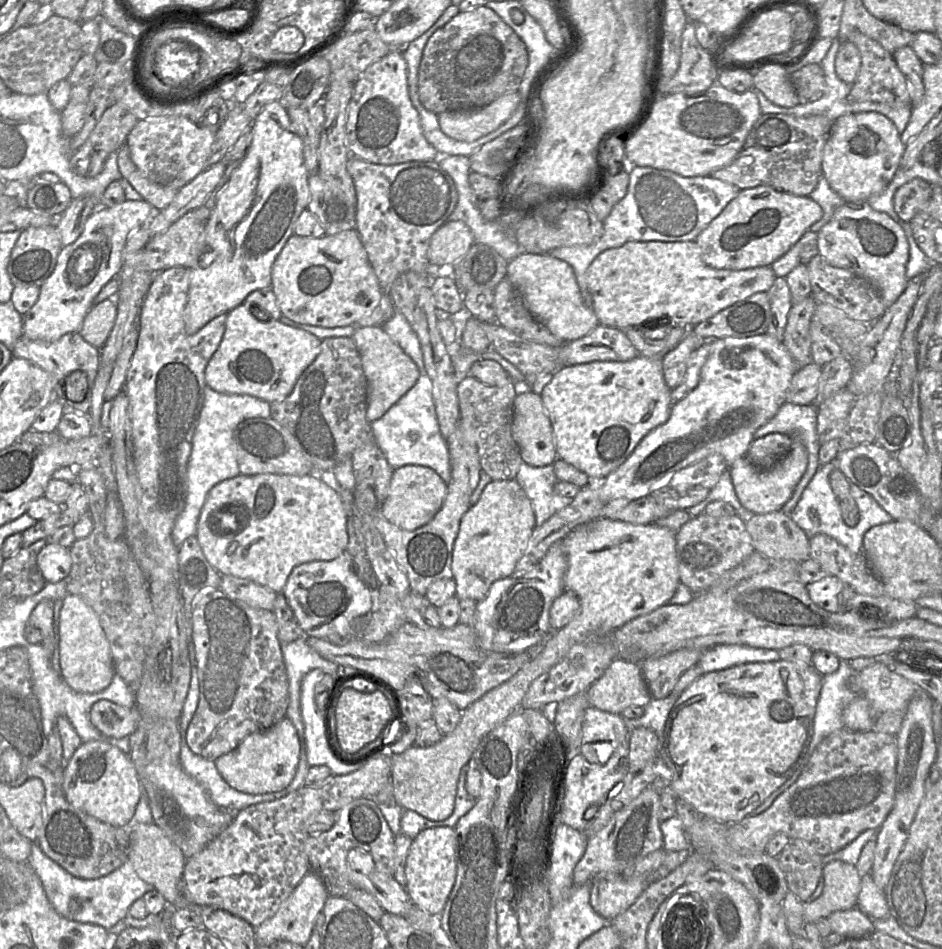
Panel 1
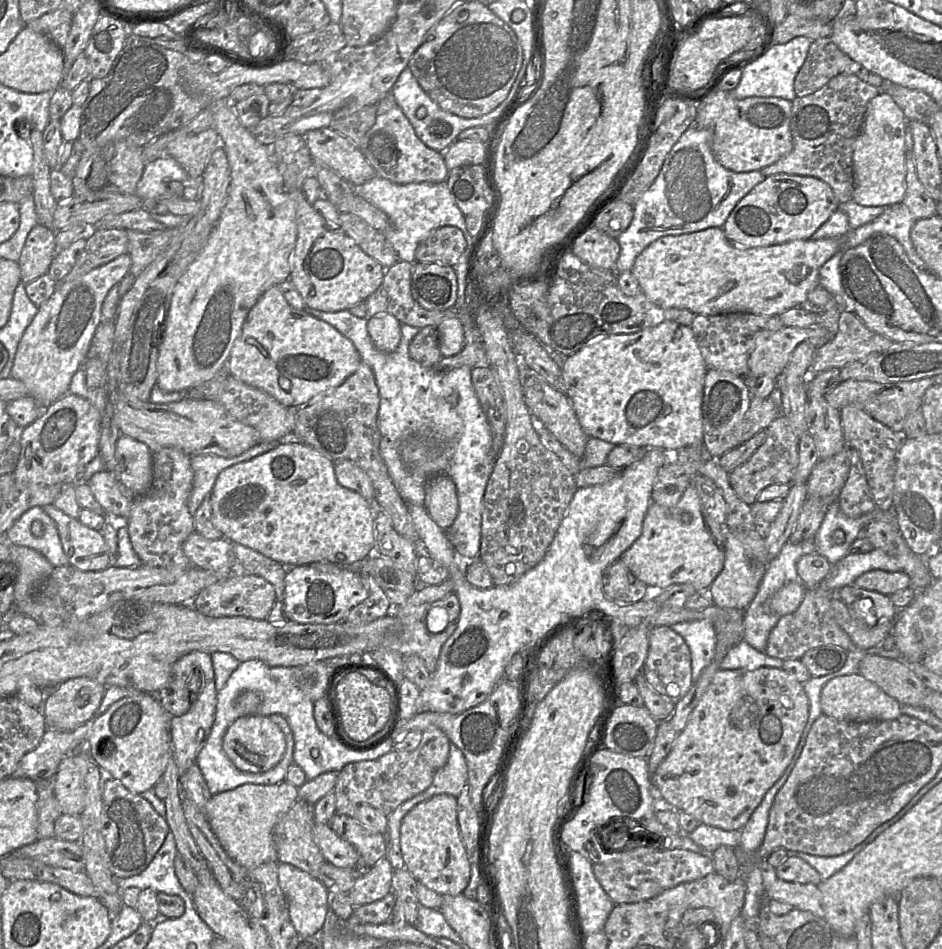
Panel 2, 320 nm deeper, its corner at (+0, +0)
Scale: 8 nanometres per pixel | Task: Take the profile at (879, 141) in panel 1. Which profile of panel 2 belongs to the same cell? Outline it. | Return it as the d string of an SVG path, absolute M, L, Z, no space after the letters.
M881 92L867 105L862 131L854 143L852 201L862 206L888 207L901 203L905 196L905 128L907 119L886 92Z

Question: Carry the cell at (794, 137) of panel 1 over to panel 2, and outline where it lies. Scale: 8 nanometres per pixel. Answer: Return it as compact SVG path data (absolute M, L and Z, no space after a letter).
M839 74L813 94L795 97L791 101L790 119L793 149L760 172L765 177L780 173L814 177L831 187L839 203L851 201L854 190L854 143L862 131L869 101L880 93L880 88L855 75Z

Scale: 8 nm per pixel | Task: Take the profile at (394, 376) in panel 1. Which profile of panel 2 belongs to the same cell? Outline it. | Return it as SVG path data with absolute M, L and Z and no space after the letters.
M381 314L368 319L369 336L377 350L394 352L401 340L401 323L390 314Z

